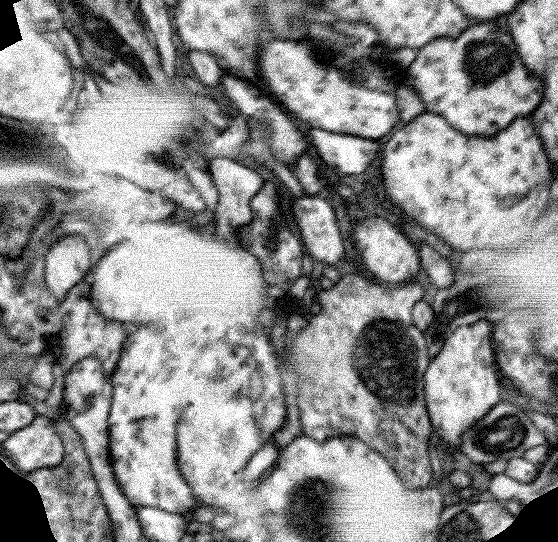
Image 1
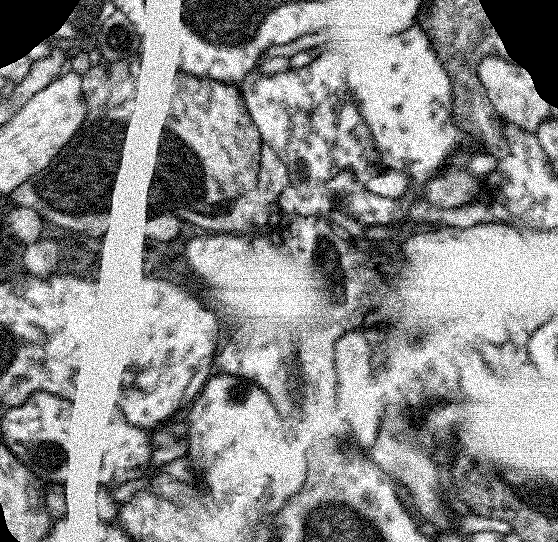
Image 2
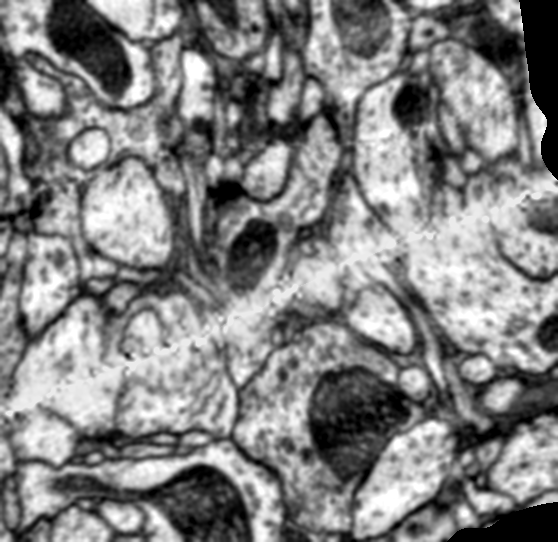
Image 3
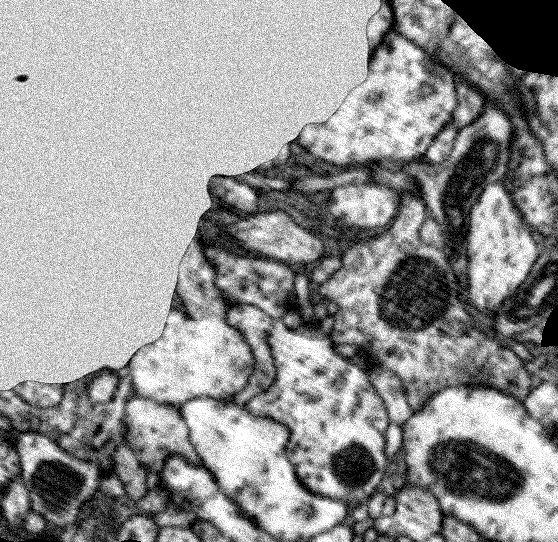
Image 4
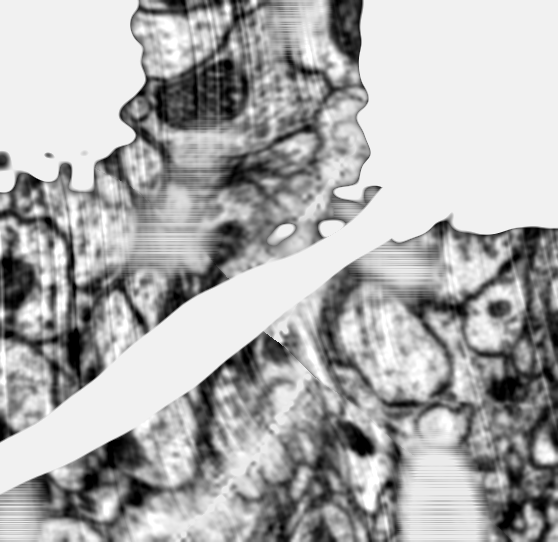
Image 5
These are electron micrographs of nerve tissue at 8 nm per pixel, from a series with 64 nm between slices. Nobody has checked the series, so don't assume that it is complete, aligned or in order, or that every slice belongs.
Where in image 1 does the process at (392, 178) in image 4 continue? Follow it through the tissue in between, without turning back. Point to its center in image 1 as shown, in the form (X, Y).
(439, 271)

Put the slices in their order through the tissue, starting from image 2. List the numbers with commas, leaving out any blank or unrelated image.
2, 3, 5, 1, 4

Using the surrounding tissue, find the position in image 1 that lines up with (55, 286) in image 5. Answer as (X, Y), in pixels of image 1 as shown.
(449, 92)

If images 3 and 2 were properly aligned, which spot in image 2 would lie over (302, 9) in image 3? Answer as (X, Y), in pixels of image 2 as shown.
(416, 514)

